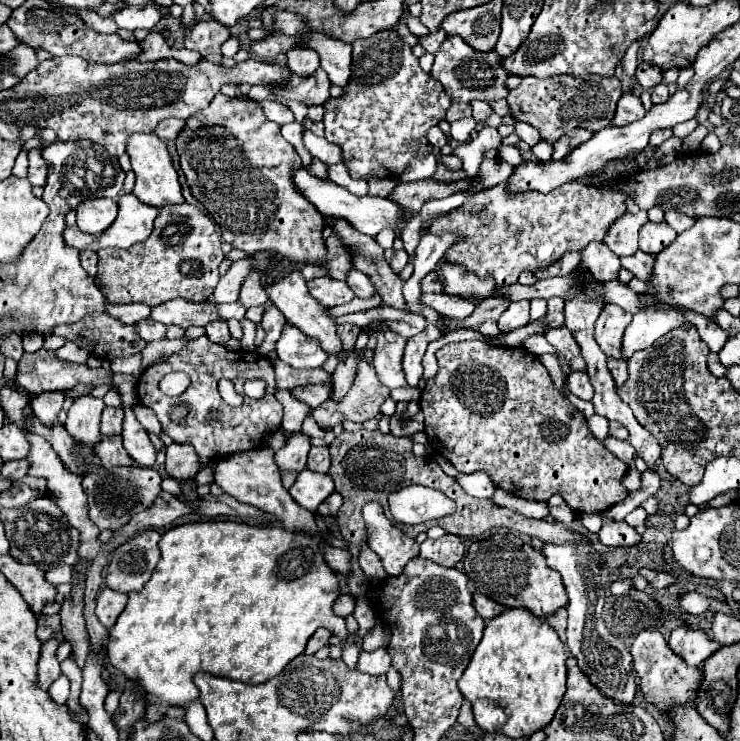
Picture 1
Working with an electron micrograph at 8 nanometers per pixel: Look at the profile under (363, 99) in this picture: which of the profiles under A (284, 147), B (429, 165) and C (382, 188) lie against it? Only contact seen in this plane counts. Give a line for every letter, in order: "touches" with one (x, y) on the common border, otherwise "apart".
A: apart
B: touches (410, 161)
C: touches (382, 177)

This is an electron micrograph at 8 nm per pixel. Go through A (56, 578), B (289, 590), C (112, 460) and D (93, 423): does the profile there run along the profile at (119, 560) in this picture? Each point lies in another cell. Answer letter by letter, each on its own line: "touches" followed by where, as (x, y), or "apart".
A: apart
B: touches (155, 565)
C: apart
D: apart

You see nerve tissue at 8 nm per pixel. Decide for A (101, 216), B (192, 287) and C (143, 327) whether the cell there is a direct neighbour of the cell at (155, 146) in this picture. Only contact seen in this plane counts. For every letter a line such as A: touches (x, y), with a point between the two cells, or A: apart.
A: apart
B: touches (171, 204)
C: apart

